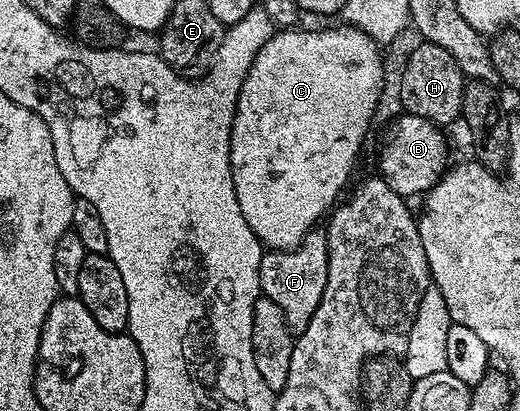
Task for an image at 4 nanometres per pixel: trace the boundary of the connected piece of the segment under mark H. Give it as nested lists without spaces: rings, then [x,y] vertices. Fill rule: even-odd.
[[[419,42],[419,45],[412,50],[411,57],[408,58],[407,65],[403,68],[403,77],[399,80],[399,100],[403,103],[402,111],[408,116],[425,118],[437,126],[451,124],[454,120],[458,121],[463,110],[464,83],[463,71],[457,66],[457,62],[453,62],[453,54],[449,54],[449,50],[444,50],[436,44]]]

